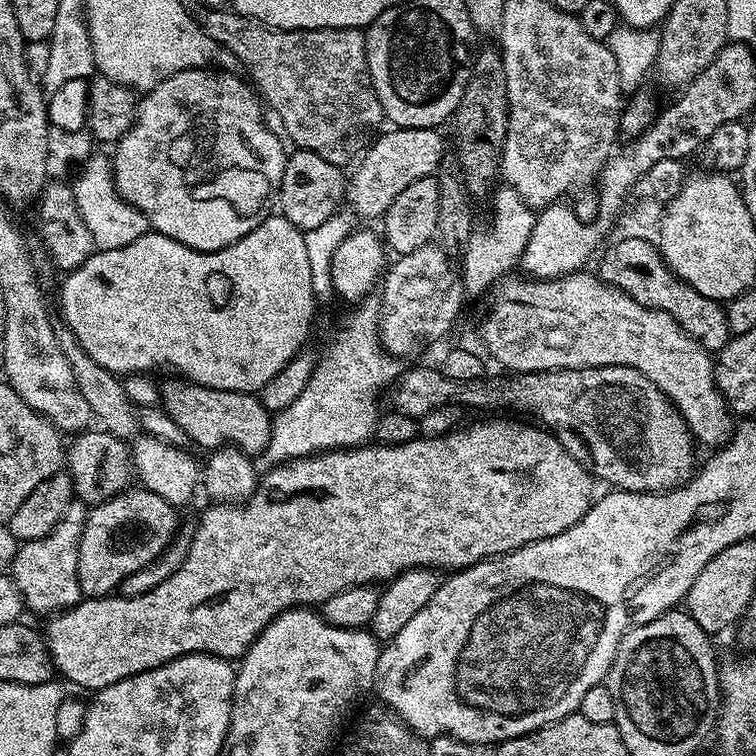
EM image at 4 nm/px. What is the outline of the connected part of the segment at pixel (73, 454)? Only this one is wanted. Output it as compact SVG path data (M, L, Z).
M90 428L79 433L66 450L66 470L72 479L73 493L84 504L95 506L125 491L133 481L131 451L118 436L101 428Z

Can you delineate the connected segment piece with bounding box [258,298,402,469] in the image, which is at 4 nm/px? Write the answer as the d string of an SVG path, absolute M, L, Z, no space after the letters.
M375 299L363 301L344 320L336 341L328 348L328 353L317 359L314 374L310 374L310 382L306 382L306 390L286 406L286 410L275 413L272 418L270 442L266 442L258 460L265 469L275 468L277 464L285 464L287 460L296 460L300 456L315 456L318 452L331 452L334 448L359 448L369 443L376 435L376 399L380 391L391 389L400 377L402 364L393 356L380 340L380 314Z

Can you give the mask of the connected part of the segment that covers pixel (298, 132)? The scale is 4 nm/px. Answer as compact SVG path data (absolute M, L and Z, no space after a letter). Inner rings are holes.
M204 8L198 12L198 19L206 34L210 34L216 42L226 46L226 50L230 50L230 54L238 58L241 69L250 77L263 103L278 110L278 115L282 117L282 122L286 126L286 134L294 138L297 149L318 154L318 158L326 158L326 162L331 164L348 166L372 143L378 132L376 127L380 123L385 123L386 117L370 78L366 62L366 42L361 29L267 28L258 20L251 20L250 17L243 16L235 10L227 12L224 8Z

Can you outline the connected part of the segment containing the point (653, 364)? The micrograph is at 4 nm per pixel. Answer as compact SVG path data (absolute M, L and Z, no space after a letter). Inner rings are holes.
M588 270L553 280L519 280L509 275L495 285L492 309L480 324L487 355L512 374L553 372L556 368L630 366L646 374L672 399L693 437L708 450L723 448L732 438L734 420L716 385L713 357L670 314L634 302Z

